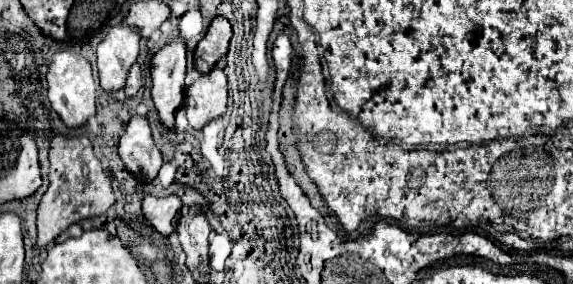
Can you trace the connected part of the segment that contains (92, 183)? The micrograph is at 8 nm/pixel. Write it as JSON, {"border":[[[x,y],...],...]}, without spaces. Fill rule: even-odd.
{"border":[[[56,135],[52,139],[48,159],[50,159],[50,169],[48,169],[50,185],[42,195],[42,201],[38,207],[38,245],[40,247],[54,241],[72,223],[98,217],[114,205],[114,191],[112,191],[110,179],[104,173],[100,161],[96,159],[92,151],[92,143],[86,135],[80,135],[74,139],[64,139],[62,135]]]}

